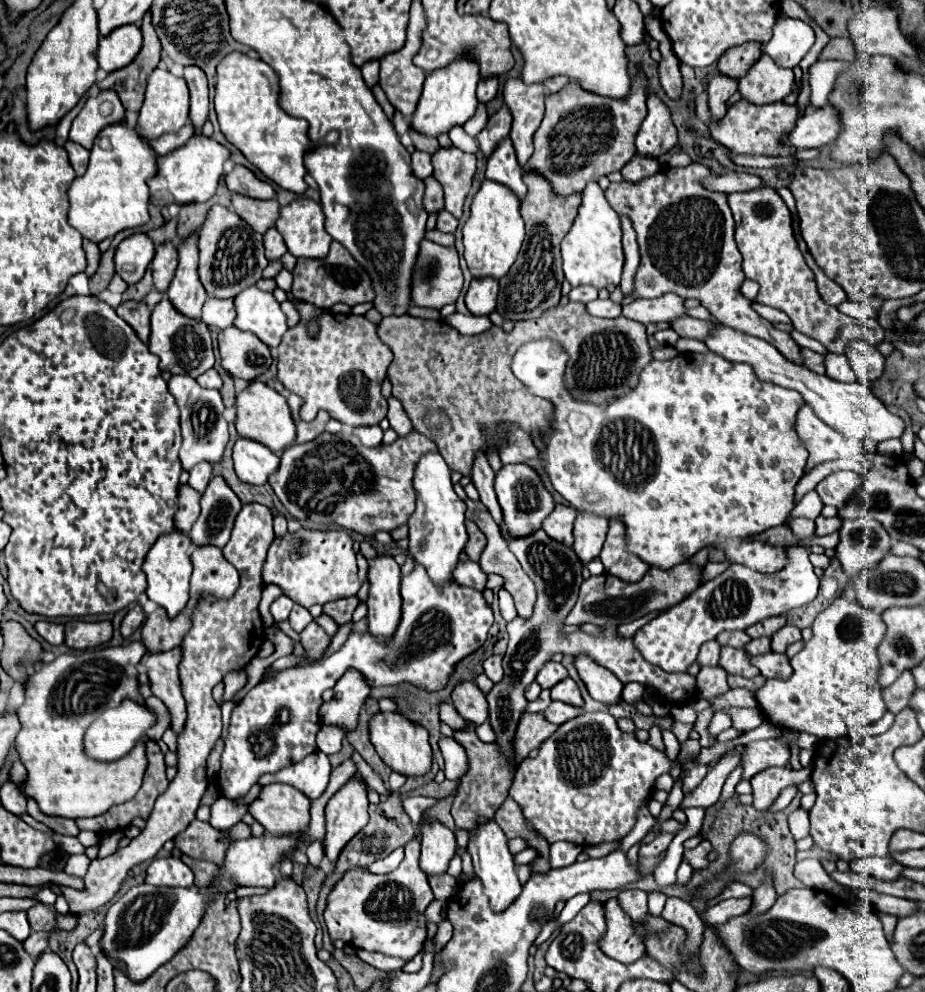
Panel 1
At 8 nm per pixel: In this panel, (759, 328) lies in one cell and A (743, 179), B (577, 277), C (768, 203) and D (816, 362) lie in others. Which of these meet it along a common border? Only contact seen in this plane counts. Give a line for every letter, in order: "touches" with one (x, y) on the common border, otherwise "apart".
A: touches (711, 189)
B: touches (610, 205)
C: touches (734, 237)
D: touches (801, 356)

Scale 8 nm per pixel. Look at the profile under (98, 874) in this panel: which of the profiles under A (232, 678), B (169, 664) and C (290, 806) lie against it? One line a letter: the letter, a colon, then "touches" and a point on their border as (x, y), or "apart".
A: touches (231, 672)
B: touches (181, 690)
C: apart

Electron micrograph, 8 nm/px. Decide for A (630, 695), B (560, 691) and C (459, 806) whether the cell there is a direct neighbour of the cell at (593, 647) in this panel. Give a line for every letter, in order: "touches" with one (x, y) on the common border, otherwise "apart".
A: touches (637, 682)
B: apart
C: touches (502, 755)

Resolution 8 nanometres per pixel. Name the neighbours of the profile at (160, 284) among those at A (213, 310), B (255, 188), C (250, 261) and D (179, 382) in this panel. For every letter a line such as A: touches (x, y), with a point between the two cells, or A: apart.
A: apart
B: apart
C: apart
D: apart

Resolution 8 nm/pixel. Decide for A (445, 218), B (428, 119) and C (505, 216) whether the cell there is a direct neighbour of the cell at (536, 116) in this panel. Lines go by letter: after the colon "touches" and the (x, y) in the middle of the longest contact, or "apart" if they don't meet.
A: apart
B: apart
C: apart

